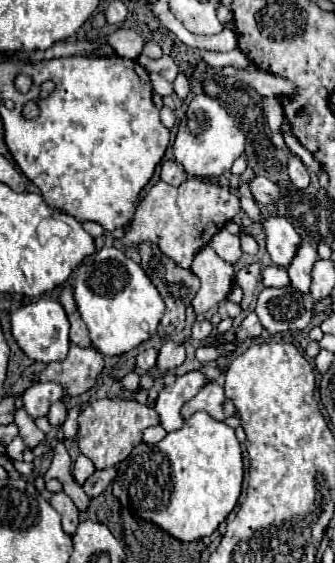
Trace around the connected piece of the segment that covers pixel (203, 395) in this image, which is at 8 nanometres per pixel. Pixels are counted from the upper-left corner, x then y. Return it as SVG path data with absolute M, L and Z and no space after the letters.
M209 381L203 385L203 389L183 405L181 415L185 419L189 419L195 411L207 411L213 419L223 421L223 405L225 405L225 391L221 385L217 385L215 381Z

